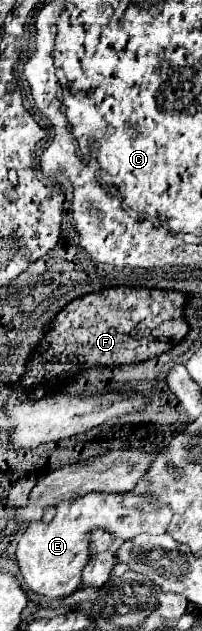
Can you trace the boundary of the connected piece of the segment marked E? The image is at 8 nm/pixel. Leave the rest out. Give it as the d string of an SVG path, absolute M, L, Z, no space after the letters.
M88 493L80 499L72 501L62 501L56 505L56 517L52 523L42 523L34 521L28 525L26 533L18 541L16 549L16 559L20 565L20 573L28 585L38 595L44 595L48 599L64 599L78 591L82 587L82 571L88 563L88 543L90 543L91 531L94 527L104 527L108 533L120 539L134 539L138 533L150 533L150 535L160 535L166 533L166 527L170 525L172 513L168 513L168 505L156 505L154 511L140 511L140 509L126 509L122 507L122 495L116 493Z

